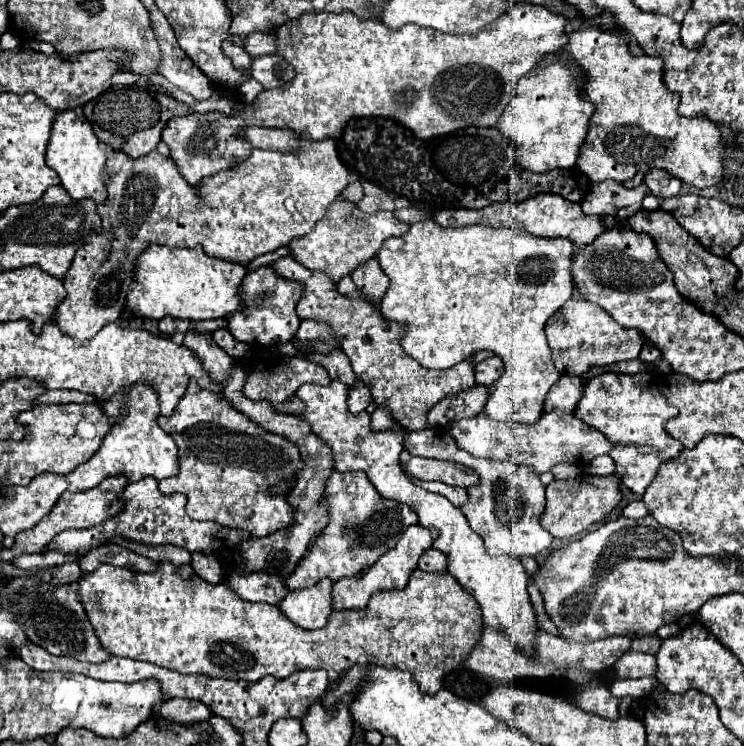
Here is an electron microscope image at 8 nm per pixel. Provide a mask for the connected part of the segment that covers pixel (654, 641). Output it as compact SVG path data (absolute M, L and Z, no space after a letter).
M645 636L645 638L637 638L631 642L631 650L637 650L637 652L645 652L645 654L657 654L661 646L661 638L659 636Z

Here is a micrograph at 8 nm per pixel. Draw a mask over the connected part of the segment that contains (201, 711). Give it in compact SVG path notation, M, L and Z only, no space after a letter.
M173 698L169 702L159 704L159 714L171 722L179 724L193 724L201 720L209 720L213 714L209 714L209 708L203 702L193 702L189 698Z

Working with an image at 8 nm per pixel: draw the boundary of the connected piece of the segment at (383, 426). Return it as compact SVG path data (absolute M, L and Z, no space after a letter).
M379 406L379 408L375 410L375 414L371 416L371 424L373 424L373 430L389 430L389 428L397 426L385 406Z

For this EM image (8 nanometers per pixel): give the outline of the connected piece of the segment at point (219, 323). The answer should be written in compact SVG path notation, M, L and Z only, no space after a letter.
M225 318L198 321L198 323L195 323L194 326L194 330L197 332L202 331L209 333L212 333L213 331L220 328L226 328L226 329L228 328L228 322Z

